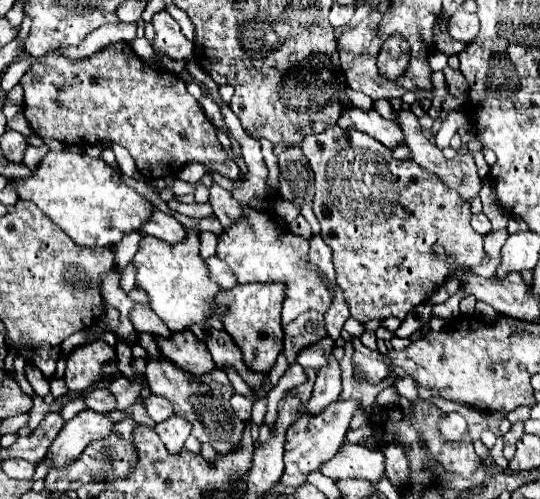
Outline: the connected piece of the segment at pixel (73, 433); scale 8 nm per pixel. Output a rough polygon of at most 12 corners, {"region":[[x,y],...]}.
{"region":[[91,409],[65,423],[45,461],[63,467],[91,441],[107,437],[113,421]]}

